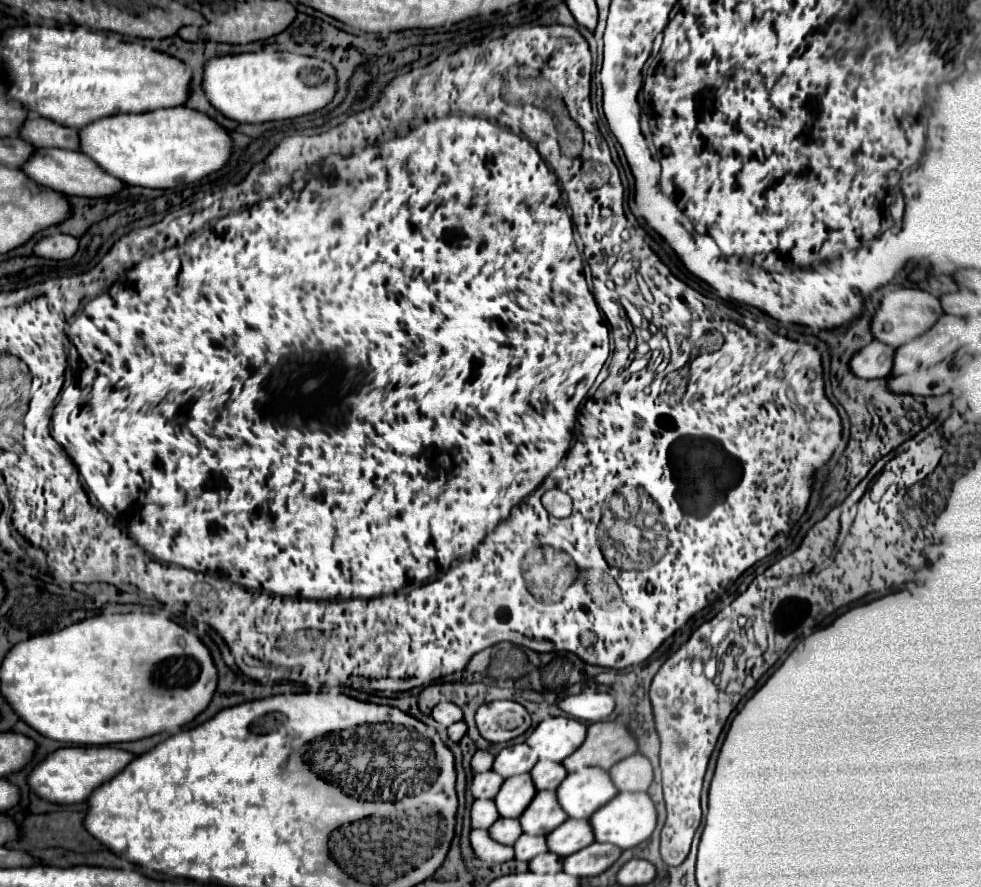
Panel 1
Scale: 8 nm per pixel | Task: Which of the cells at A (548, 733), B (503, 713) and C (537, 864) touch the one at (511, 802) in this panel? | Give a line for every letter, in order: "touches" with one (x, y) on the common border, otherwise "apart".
A: apart
B: apart
C: apart

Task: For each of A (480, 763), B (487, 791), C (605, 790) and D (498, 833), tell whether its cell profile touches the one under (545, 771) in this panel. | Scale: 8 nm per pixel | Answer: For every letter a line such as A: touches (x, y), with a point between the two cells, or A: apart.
A: apart
B: apart
C: touches (561, 781)
D: apart

